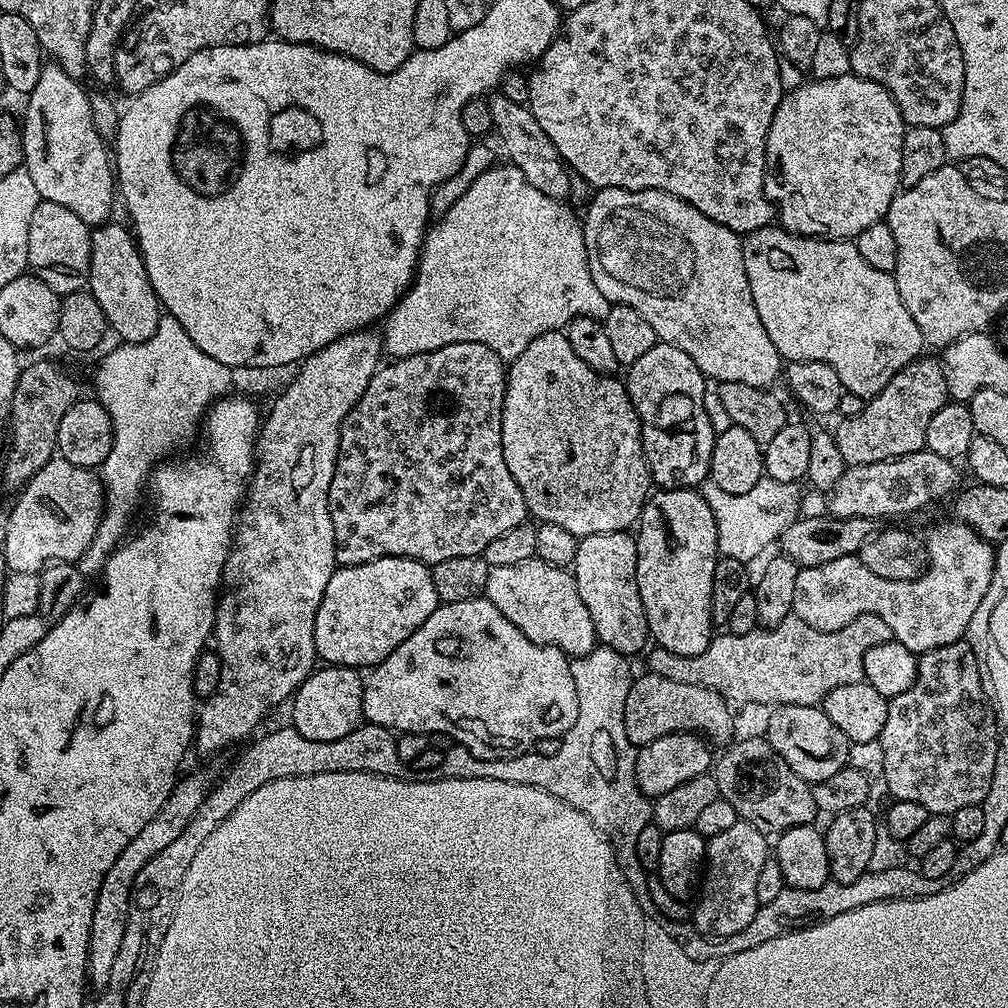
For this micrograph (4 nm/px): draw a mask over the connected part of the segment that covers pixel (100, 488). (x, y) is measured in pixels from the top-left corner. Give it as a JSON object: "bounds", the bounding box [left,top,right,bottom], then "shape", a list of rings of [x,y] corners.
{"bounds":[2,458,104,572],"shape":[[[53,458],[46,462],[24,485],[20,496],[7,513],[8,525],[6,538],[2,542],[2,558],[8,564],[9,572],[44,571],[53,562],[76,562],[81,554],[88,549],[94,534],[100,525],[100,517],[104,515],[104,486],[95,471],[91,468],[74,466],[70,462]]]}

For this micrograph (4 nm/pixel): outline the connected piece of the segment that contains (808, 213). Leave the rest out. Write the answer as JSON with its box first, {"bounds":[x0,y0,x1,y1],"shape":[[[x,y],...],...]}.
{"bounds":[764,74,905,240],"shape":[[[849,74],[825,80],[812,78],[802,86],[798,86],[798,90],[785,92],[774,114],[774,122],[770,124],[770,134],[766,140],[766,170],[764,171],[764,189],[778,213],[779,223],[798,236],[815,236],[826,240],[852,240],[858,234],[862,234],[866,226],[881,223],[887,217],[890,202],[901,187],[902,138],[905,131],[904,119],[892,95],[878,82],[870,82],[861,76]]]}

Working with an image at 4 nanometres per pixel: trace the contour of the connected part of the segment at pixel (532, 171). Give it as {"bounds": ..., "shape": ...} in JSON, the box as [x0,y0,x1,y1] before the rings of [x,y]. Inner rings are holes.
{"bounds":[488,92,571,199],"shape":[[[500,92],[493,93],[488,99],[492,127],[495,135],[498,134],[505,156],[516,168],[522,170],[526,180],[537,187],[548,197],[565,199],[571,193],[571,177],[569,169],[557,152],[553,140],[548,138],[542,126],[535,121],[527,105],[509,100]]]}

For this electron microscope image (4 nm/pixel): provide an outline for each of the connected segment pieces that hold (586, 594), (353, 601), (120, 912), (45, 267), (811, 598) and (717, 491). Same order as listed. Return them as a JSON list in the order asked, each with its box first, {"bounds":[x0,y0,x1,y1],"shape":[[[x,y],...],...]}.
[{"bounds":[570,531,650,658],"shape":[[[631,531],[590,534],[579,537],[579,541],[578,554],[570,571],[576,577],[578,595],[586,602],[586,610],[590,610],[597,641],[629,658],[635,657],[635,652],[643,653],[649,647],[650,637],[636,581],[638,550],[635,535]]]},{"bounds":[314,556,440,670],"shape":[[[383,556],[365,564],[349,564],[337,567],[336,573],[322,594],[322,606],[318,606],[318,618],[314,618],[314,646],[316,655],[325,665],[338,664],[345,668],[371,670],[381,664],[440,604],[434,590],[434,578],[429,565],[405,556]]]},{"bounds":[88,770,214,990],"shape":[[[198,770],[183,775],[163,803],[157,814],[150,819],[142,831],[122,850],[122,854],[114,860],[114,865],[107,871],[106,878],[99,887],[98,898],[95,900],[95,910],[90,922],[90,942],[88,943],[88,980],[103,990],[110,982],[110,970],[114,970],[114,962],[118,958],[118,950],[122,950],[122,938],[126,938],[126,926],[130,918],[129,906],[132,904],[133,884],[141,873],[142,867],[170,846],[179,834],[182,834],[194,814],[201,809],[202,804],[214,788],[214,776],[204,770]]]},{"bounds":[29,200,93,298],"shape":[[[41,200],[38,210],[34,210],[34,218],[30,218],[29,269],[61,298],[81,291],[87,285],[90,274],[92,233],[93,229],[82,222],[74,210],[58,206],[58,202]]]},{"bounds":[792,518,996,654],"shape":[[[949,518],[929,530],[924,540],[924,551],[928,553],[928,563],[924,573],[914,580],[878,578],[878,574],[874,574],[874,570],[866,570],[864,563],[856,556],[834,558],[834,562],[826,562],[822,566],[801,568],[798,582],[794,582],[792,611],[798,618],[802,618],[802,622],[806,622],[806,626],[814,626],[814,630],[823,632],[842,630],[842,626],[850,626],[850,622],[862,614],[878,614],[878,618],[890,626],[892,639],[902,642],[906,650],[919,654],[938,646],[950,646],[950,642],[965,639],[970,618],[974,618],[978,606],[982,606],[982,598],[986,598],[990,590],[996,569],[996,549],[970,525]]]},{"bounds":[702,478,801,562],"shape":[[[710,478],[705,480],[702,495],[718,526],[719,555],[745,562],[758,559],[771,544],[779,541],[785,530],[801,515],[800,490],[797,485],[765,478],[747,494],[726,494],[718,482]]]}]

